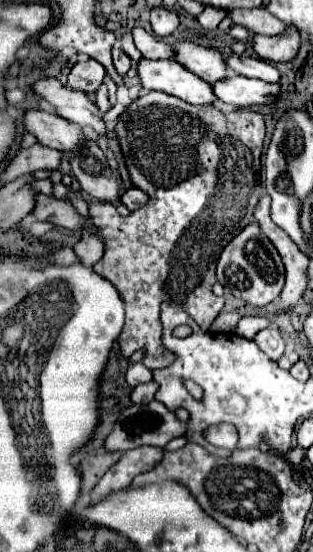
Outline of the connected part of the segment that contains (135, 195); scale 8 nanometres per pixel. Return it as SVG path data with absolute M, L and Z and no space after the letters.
M131 188L131 190L127 190L127 192L121 196L121 202L123 202L131 212L137 210L137 208L141 208L141 206L145 206L147 200L149 200L149 196L147 196L143 190L139 190L139 188Z

